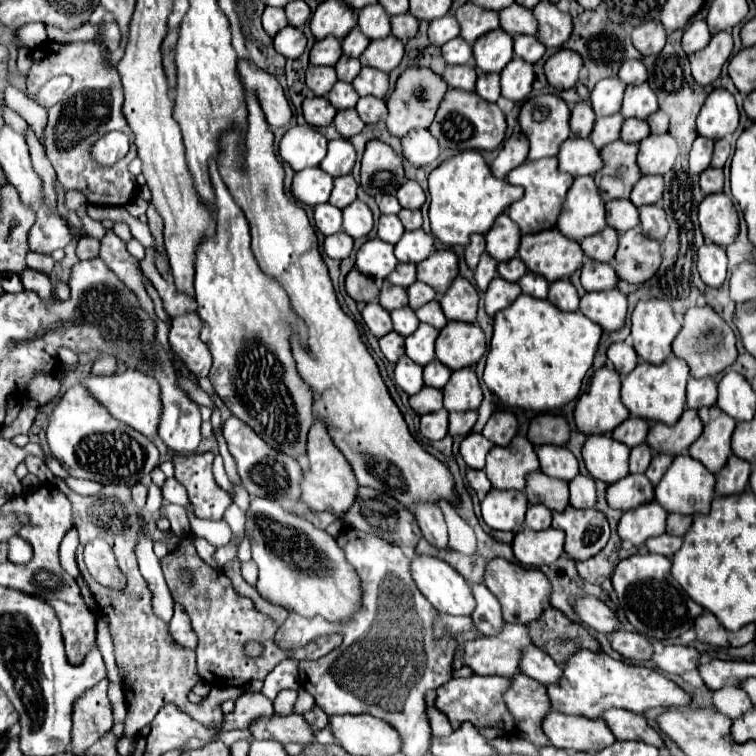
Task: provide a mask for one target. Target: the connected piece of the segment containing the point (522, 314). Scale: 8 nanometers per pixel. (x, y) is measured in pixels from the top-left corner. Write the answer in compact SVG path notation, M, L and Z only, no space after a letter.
M521 294L509 308L501 310L495 316L495 332L487 354L483 380L505 406L519 406L537 412L549 412L561 408L573 398L577 398L581 382L593 364L601 332L603 330L581 312L561 312L547 300L537 300L533 296Z

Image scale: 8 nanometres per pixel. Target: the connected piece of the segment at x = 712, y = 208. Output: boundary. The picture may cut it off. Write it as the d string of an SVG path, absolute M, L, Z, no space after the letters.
M709 194L699 204L699 224L705 240L717 246L729 246L739 234L739 216L733 202L723 194Z

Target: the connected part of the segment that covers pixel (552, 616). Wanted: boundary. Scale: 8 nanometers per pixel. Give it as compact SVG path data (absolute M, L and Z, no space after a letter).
M547 608L547 610L543 612L543 616L541 616L539 620L529 622L527 628L529 628L529 634L531 634L533 644L535 644L537 648L545 650L557 664L565 664L565 662L573 656L575 650L583 650L583 648L593 650L593 652L599 652L599 650L601 650L601 648L599 648L599 642L587 632L585 626L581 626L579 622L571 622L563 612L553 610L553 608Z

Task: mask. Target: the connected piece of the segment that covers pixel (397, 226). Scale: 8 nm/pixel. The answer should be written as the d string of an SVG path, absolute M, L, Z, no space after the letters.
M381 216L377 228L379 228L379 238L389 244L397 244L405 232L405 228L397 216Z

